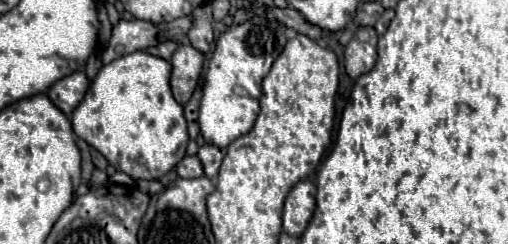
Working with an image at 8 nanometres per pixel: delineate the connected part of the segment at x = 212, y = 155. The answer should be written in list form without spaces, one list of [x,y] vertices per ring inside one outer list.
[[[215,145],[199,147],[199,159],[203,163],[203,171],[213,183],[217,183],[217,173],[219,173],[219,165],[223,161],[223,155],[225,155],[225,149],[219,149]]]

